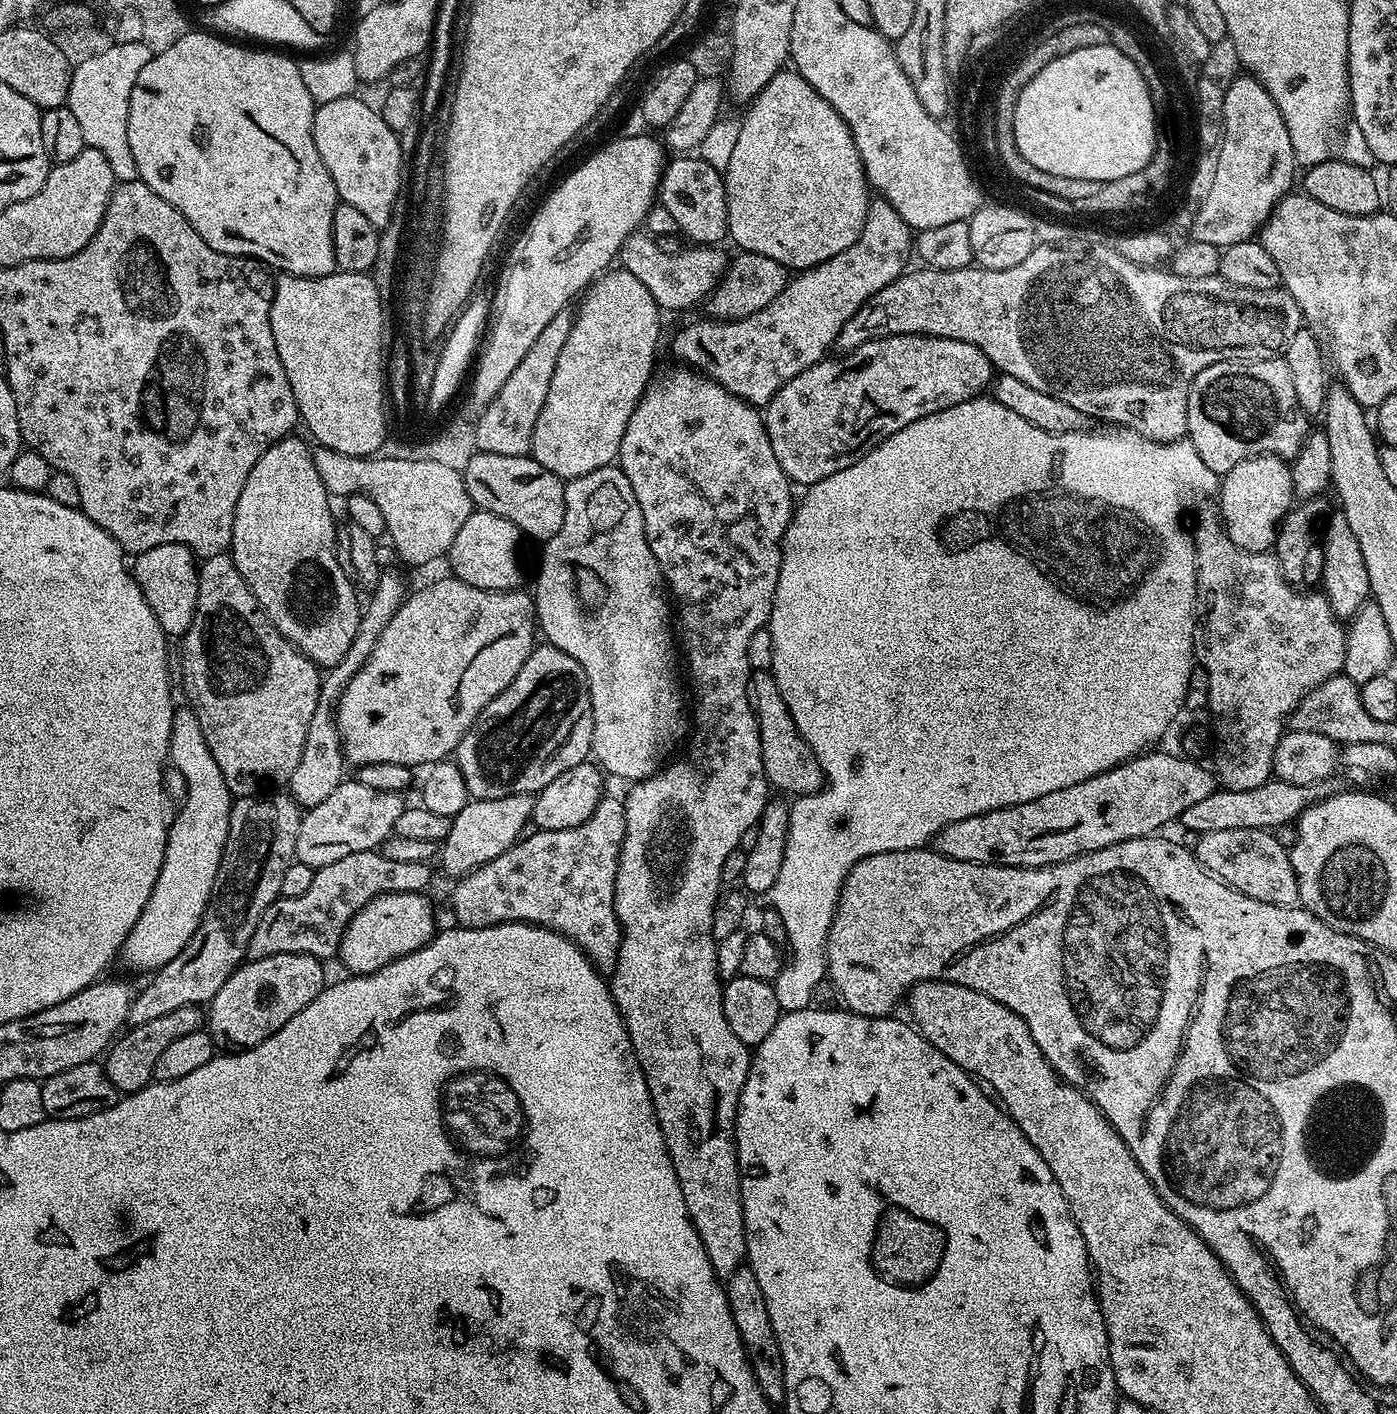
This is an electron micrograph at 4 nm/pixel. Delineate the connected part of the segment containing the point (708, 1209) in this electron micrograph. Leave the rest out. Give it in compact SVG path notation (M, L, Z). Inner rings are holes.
M676 366L665 376L657 375L649 383L648 389L642 394L634 414L630 414L630 422L626 422L626 434L622 434L618 467L630 478L630 486L634 490L634 498L638 498L638 510L642 510L642 522L646 530L646 542L658 562L664 575L665 585L674 597L674 604L680 607L680 628L678 624L678 640L682 645L682 656L688 659L688 676L692 679L692 692L696 695L696 709L691 709L690 720L696 723L696 729L691 729L690 739L687 741L688 749L681 760L673 759L665 763L660 771L647 776L645 780L635 781L623 797L626 810L626 838L620 847L620 861L616 875L616 893L614 906L618 914L620 928L624 937L618 950L616 968L610 973L610 987L616 1008L628 1031L634 1054L642 1066L642 1074L646 1078L646 1086L650 1090L650 1098L654 1106L654 1114L658 1118L658 1126L662 1130L662 1138L666 1142L666 1150L672 1159L674 1170L678 1174L678 1182L682 1186L682 1194L686 1198L686 1210L702 1238L702 1246L706 1246L706 1258L710 1258L710 1266L714 1274L721 1281L728 1281L745 1263L748 1251L746 1250L746 1230L744 1229L744 1215L742 1214L742 1198L740 1197L740 1167L736 1161L736 1111L742 1094L742 1086L746 1082L748 1062L750 1059L749 1045L743 1044L730 1030L724 1013L724 997L722 995L722 981L716 969L717 941L712 937L712 915L716 905L716 897L722 891L719 871L725 865L726 858L735 848L740 847L742 834L751 827L761 823L760 815L768 804L770 785L764 777L764 759L762 758L762 742L756 721L756 712L748 697L748 647L750 638L758 630L766 627L772 619L772 603L776 597L778 574L780 573L780 542L788 523L792 520L794 511L794 496L792 500L793 485L788 475L778 466L778 458L774 458L774 446L770 446L770 438L764 429L764 417L753 405L747 404L742 398L730 394L721 384L716 384L705 376L688 366Z

